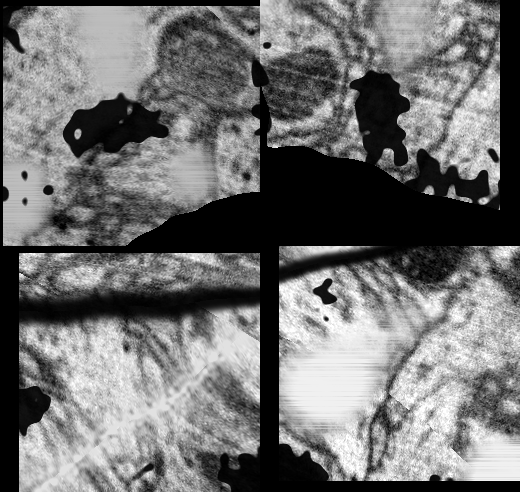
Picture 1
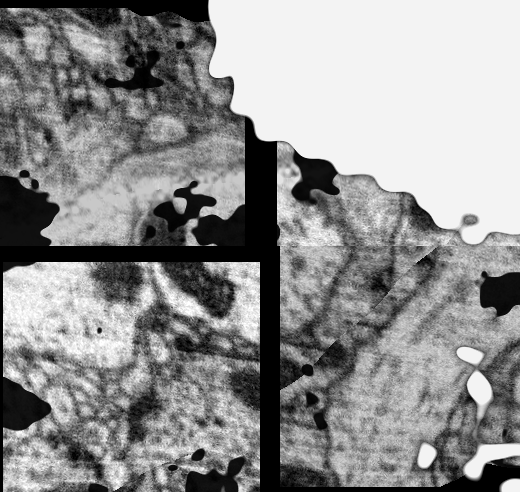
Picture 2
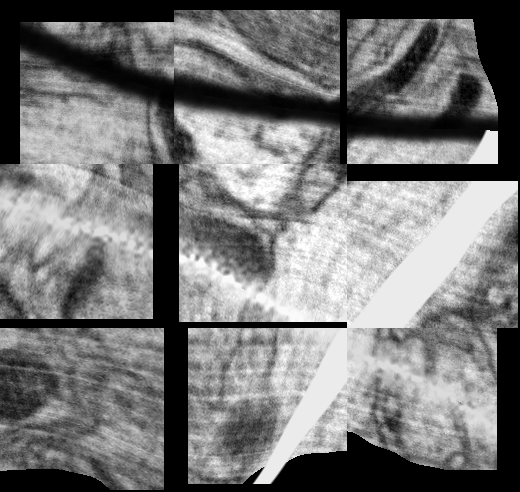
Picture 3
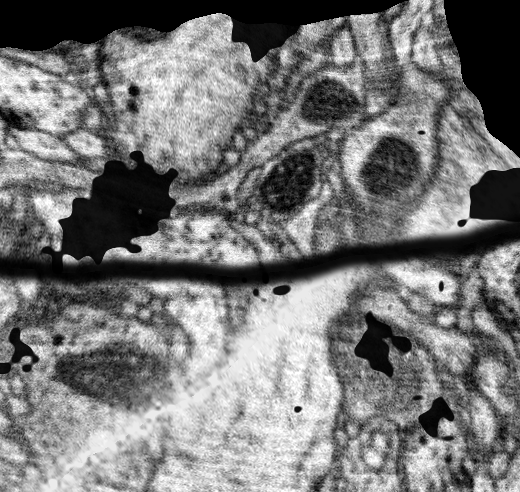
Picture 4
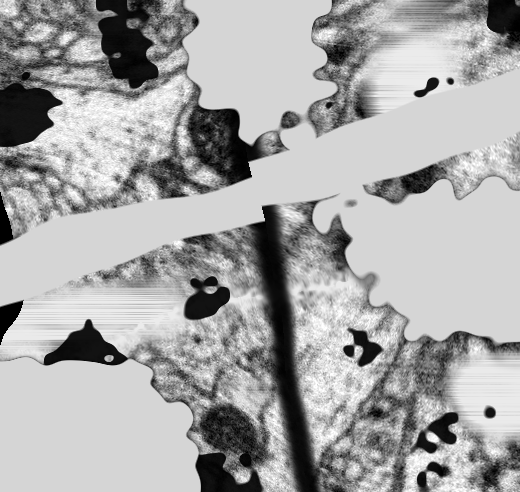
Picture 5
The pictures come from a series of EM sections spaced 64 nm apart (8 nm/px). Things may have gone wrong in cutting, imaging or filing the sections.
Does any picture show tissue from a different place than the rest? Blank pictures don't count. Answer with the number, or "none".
none

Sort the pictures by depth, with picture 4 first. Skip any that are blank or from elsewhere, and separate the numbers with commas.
4, 1, 3, 5, 2

